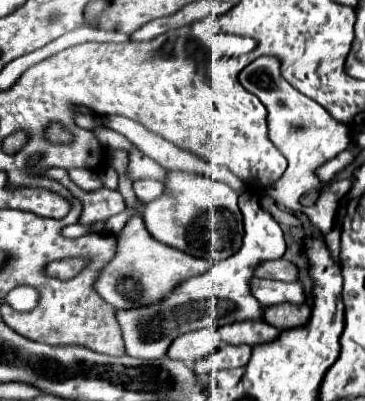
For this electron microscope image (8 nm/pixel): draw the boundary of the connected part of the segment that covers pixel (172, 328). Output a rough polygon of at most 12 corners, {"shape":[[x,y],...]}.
{"shape":[[242,194],[244,244],[166,300],[118,312],[126,354],[264,320],[254,268],[286,252],[280,224]]}

